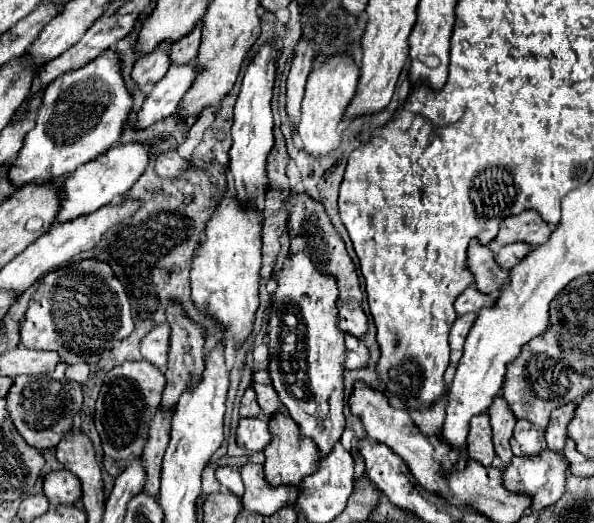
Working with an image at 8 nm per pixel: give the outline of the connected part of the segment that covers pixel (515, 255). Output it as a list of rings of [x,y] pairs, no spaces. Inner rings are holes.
[[[524,241],[520,243],[512,243],[512,245],[504,245],[502,249],[498,249],[496,253],[496,261],[500,267],[504,269],[512,269],[516,263],[520,263],[522,257],[526,257],[532,251],[532,245],[524,245]]]

